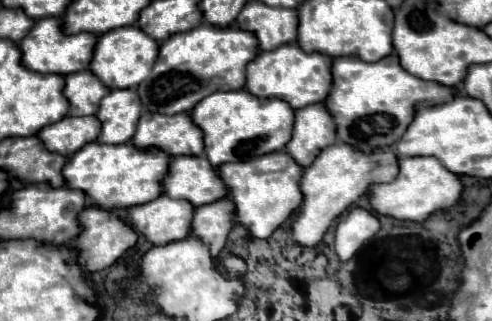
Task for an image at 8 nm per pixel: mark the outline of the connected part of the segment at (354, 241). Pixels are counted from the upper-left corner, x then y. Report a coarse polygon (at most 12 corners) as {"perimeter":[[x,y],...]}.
{"perimeter":[[353,207],[337,225],[335,251],[349,261],[377,231],[381,221]]}

